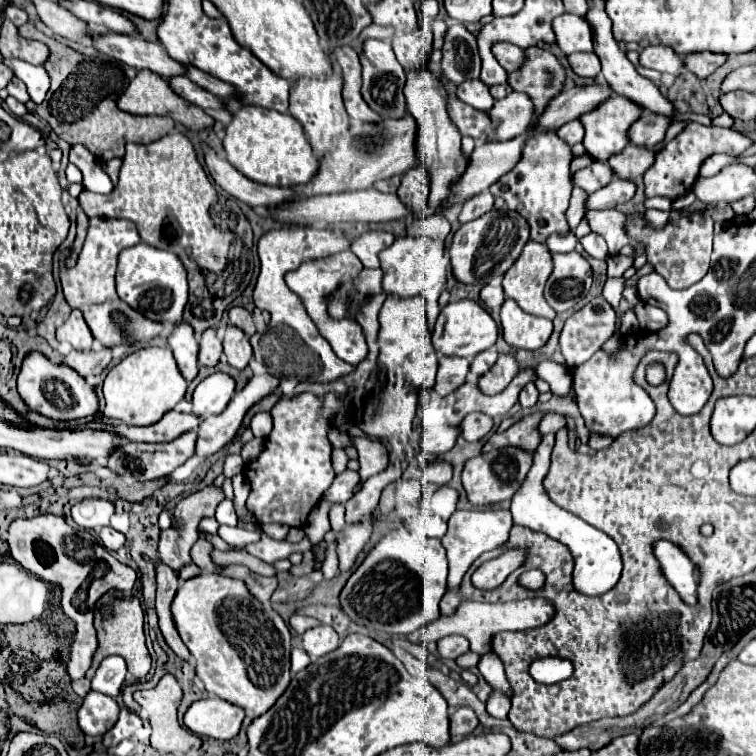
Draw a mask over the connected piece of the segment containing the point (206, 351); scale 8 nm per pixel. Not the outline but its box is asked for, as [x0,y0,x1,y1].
[198,329,222,367]

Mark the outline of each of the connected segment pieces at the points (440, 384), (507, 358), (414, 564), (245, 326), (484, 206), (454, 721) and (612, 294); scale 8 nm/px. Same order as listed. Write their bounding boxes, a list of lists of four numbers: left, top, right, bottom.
[[434,357,470,397],[478,353,518,395],[340,527,448,635],[228,307,254,335],[458,191,494,223],[450,707,478,737],[602,277,626,309]]

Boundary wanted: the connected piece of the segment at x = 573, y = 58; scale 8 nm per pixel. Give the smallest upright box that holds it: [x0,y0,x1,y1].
[568,53,600,77]

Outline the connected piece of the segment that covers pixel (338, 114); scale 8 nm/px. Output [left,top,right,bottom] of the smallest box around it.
[290,71,348,157]

